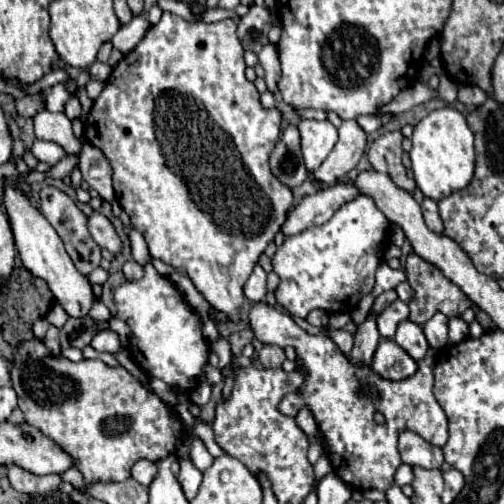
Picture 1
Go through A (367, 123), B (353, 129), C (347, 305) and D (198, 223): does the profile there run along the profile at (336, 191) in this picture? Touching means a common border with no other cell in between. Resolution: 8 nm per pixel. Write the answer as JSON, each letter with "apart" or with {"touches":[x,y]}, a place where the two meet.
{"A":"apart","B":{"touches":[331,185]},"C":{"touches":[326,221]},"D":{"touches":[286,217]}}

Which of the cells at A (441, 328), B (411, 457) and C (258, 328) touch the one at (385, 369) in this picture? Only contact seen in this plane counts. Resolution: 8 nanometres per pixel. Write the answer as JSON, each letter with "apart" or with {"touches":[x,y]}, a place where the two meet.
{"A":"apart","B":"apart","C":{"touches":[392,379]}}

